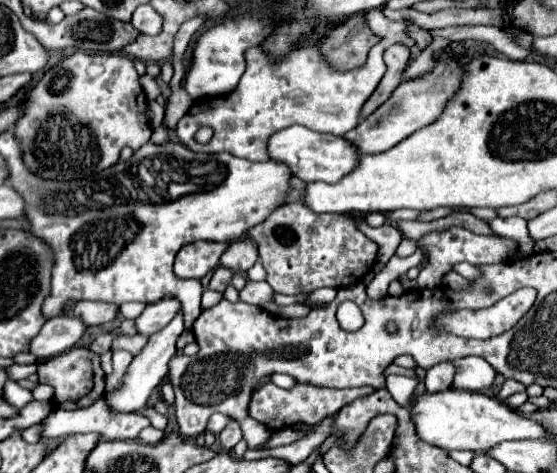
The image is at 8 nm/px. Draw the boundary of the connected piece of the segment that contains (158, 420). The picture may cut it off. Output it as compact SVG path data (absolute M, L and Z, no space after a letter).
M143 407L141 410L139 410L139 412L143 412L143 414L145 414L145 416L150 420L150 423L153 427L160 430L165 430L168 419L158 413L155 409Z

